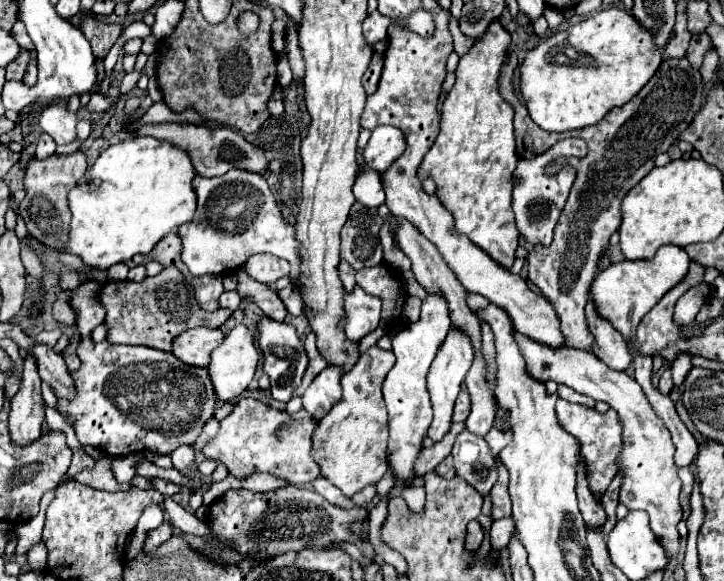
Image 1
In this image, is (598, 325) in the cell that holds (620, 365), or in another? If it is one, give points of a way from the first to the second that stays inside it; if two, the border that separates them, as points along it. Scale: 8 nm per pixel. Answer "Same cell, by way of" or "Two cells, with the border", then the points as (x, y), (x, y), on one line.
Same cell, by way of (609, 345)

